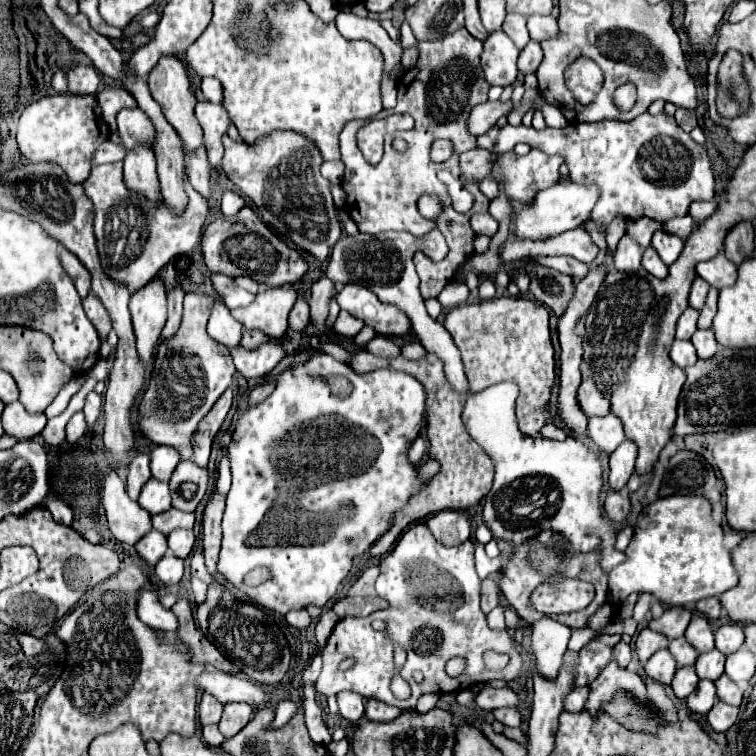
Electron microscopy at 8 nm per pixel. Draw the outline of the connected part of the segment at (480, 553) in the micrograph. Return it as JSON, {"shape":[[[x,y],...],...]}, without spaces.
{"shape":[[[477,543],[475,547],[475,568],[478,576],[485,579],[492,573],[503,570],[507,565],[507,559],[503,555],[499,555],[490,559],[484,549],[484,545]]]}

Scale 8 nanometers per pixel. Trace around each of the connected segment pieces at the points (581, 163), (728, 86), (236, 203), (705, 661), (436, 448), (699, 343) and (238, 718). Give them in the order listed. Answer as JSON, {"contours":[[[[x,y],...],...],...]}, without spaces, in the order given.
{"contours":[[[[643,112],[631,122],[581,122],[569,124],[563,130],[535,130],[505,124],[503,128],[493,126],[477,140],[479,148],[495,154],[511,152],[519,142],[537,146],[547,154],[563,154],[573,182],[595,182],[601,188],[601,200],[591,216],[591,220],[599,224],[609,224],[617,214],[631,220],[649,216],[651,220],[665,222],[673,216],[685,216],[691,202],[711,200],[717,194],[715,174],[705,150],[681,130],[673,116],[667,114],[651,116],[649,112]]],[[[729,50],[719,66],[717,72],[717,84],[719,84],[719,96],[717,96],[717,110],[725,118],[733,118],[735,104],[740,105],[740,112],[749,107],[749,90],[747,82],[741,76],[743,68],[743,56],[737,50]]],[[[225,192],[225,194],[223,194],[223,200],[221,200],[221,212],[223,212],[225,216],[237,214],[243,206],[245,206],[245,200],[243,200],[237,192]]],[[[711,650],[711,652],[699,654],[695,662],[695,670],[699,678],[717,680],[723,674],[723,664],[725,664],[725,656],[719,650]]],[[[361,348],[353,354],[349,364],[355,372],[369,372],[369,370],[375,370],[375,368],[397,368],[397,370],[409,372],[411,376],[421,380],[421,384],[425,386],[425,392],[427,392],[429,458],[435,458],[441,464],[441,470],[433,476],[433,480],[425,486],[425,490],[419,492],[417,496],[413,496],[413,502],[409,502],[405,506],[405,512],[397,514],[397,520],[395,520],[393,528],[389,532],[385,532],[373,544],[371,556],[383,556],[409,524],[425,520],[429,514],[435,514],[435,512],[441,512],[441,510],[463,510],[463,508],[475,506],[491,490],[495,466],[493,466],[491,456],[467,434],[467,428],[461,420],[461,412],[463,412],[463,406],[465,406],[465,396],[461,396],[449,384],[445,372],[443,372],[443,362],[435,354],[427,352],[419,360],[407,360],[401,354],[395,356],[395,358],[379,358],[379,356],[373,356],[373,354],[369,354],[367,350]]],[[[711,328],[709,330],[697,330],[693,334],[691,342],[693,342],[699,358],[709,358],[709,356],[713,356],[719,350],[719,344],[717,344],[715,334],[713,334]]],[[[225,704],[221,722],[219,722],[219,730],[223,732],[225,738],[235,736],[241,728],[245,728],[249,722],[253,720],[253,708],[249,708],[249,704]]]]}

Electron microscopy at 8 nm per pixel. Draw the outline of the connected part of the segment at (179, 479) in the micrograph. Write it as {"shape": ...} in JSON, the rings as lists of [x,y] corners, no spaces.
{"shape":[[[181,460],[169,480],[173,506],[185,512],[193,512],[207,492],[209,472],[197,466],[193,460]]]}

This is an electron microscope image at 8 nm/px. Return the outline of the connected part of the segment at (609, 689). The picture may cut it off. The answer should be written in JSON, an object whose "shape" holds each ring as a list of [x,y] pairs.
{"shape":[[[611,662],[597,676],[597,680],[591,684],[591,694],[587,698],[585,708],[591,714],[597,714],[599,708],[601,708],[601,704],[607,702],[607,700],[611,700],[611,696],[615,692],[629,692],[631,696],[635,696],[639,700],[649,700],[647,692],[645,692],[643,680],[635,672],[619,668],[617,662]]]}

